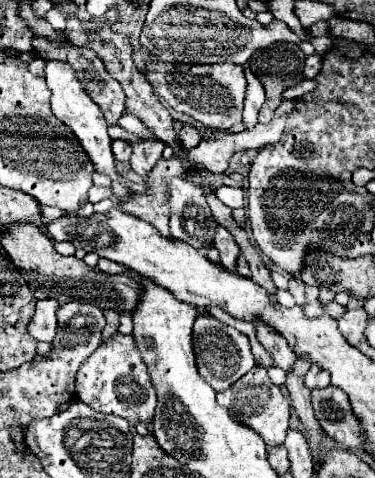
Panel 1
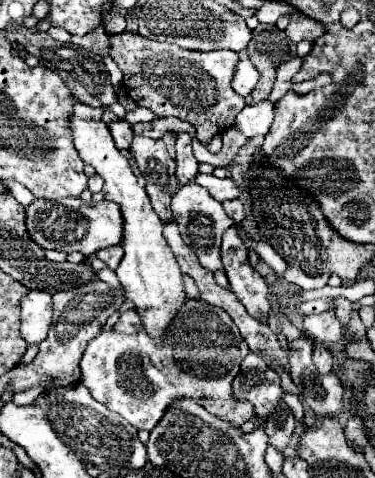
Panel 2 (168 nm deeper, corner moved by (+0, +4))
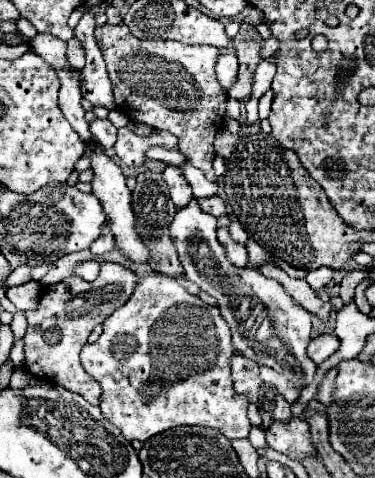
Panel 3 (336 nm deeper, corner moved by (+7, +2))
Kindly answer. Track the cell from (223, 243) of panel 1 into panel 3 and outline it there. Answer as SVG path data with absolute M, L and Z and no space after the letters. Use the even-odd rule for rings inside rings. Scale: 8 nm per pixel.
M218 228L218 242L226 248L226 256L228 260L236 266L236 268L244 268L248 266L248 258L246 258L246 248L236 244L230 234L228 234L228 228Z

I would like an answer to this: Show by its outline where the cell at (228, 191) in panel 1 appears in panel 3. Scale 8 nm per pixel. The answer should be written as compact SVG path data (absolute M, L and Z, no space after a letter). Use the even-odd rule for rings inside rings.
M184 164L182 170L184 170L184 176L186 176L188 184L192 186L192 192L196 198L210 198L210 196L218 194L218 182L206 180L206 176L198 168L192 168L192 164Z

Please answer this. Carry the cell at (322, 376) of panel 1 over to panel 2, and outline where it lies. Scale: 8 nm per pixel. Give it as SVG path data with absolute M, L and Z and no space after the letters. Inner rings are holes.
M315 346L313 348L313 362L315 362L315 366L317 366L317 370L321 374L329 374L333 370L333 366L335 366L335 358L333 358L331 348Z

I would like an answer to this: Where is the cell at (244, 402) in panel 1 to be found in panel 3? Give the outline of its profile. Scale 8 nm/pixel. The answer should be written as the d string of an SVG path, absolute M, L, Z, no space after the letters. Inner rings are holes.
M234 354L232 358L232 382L234 382L234 390L238 394L248 396L248 400L252 404L256 404L258 400L258 392L260 392L260 374L258 374L258 364L242 354Z

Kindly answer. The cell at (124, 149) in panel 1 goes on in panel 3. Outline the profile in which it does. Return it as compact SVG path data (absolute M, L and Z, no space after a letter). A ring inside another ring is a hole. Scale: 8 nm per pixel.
M106 118L106 120L94 120L90 124L90 130L92 130L92 136L94 140L104 148L104 150L110 150L116 142L116 126Z

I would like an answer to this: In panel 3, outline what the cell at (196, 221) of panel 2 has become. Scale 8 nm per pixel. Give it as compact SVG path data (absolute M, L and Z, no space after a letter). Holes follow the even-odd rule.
M192 198L186 206L176 210L170 224L170 236L176 244L186 278L194 280L204 292L218 300L222 318L230 324L236 352L244 352L244 356L248 358L256 356L258 364L268 364L270 368L274 368L290 380L300 378L300 374L312 378L316 374L316 364L306 356L306 346L310 342L312 330L310 312L292 304L282 286L278 282L272 282L258 270L236 270L236 266L228 262L224 248L216 240L214 222L216 218L206 214L196 198ZM242 338L258 338L258 350L254 354L252 350L246 352L246 348L242 346Z

